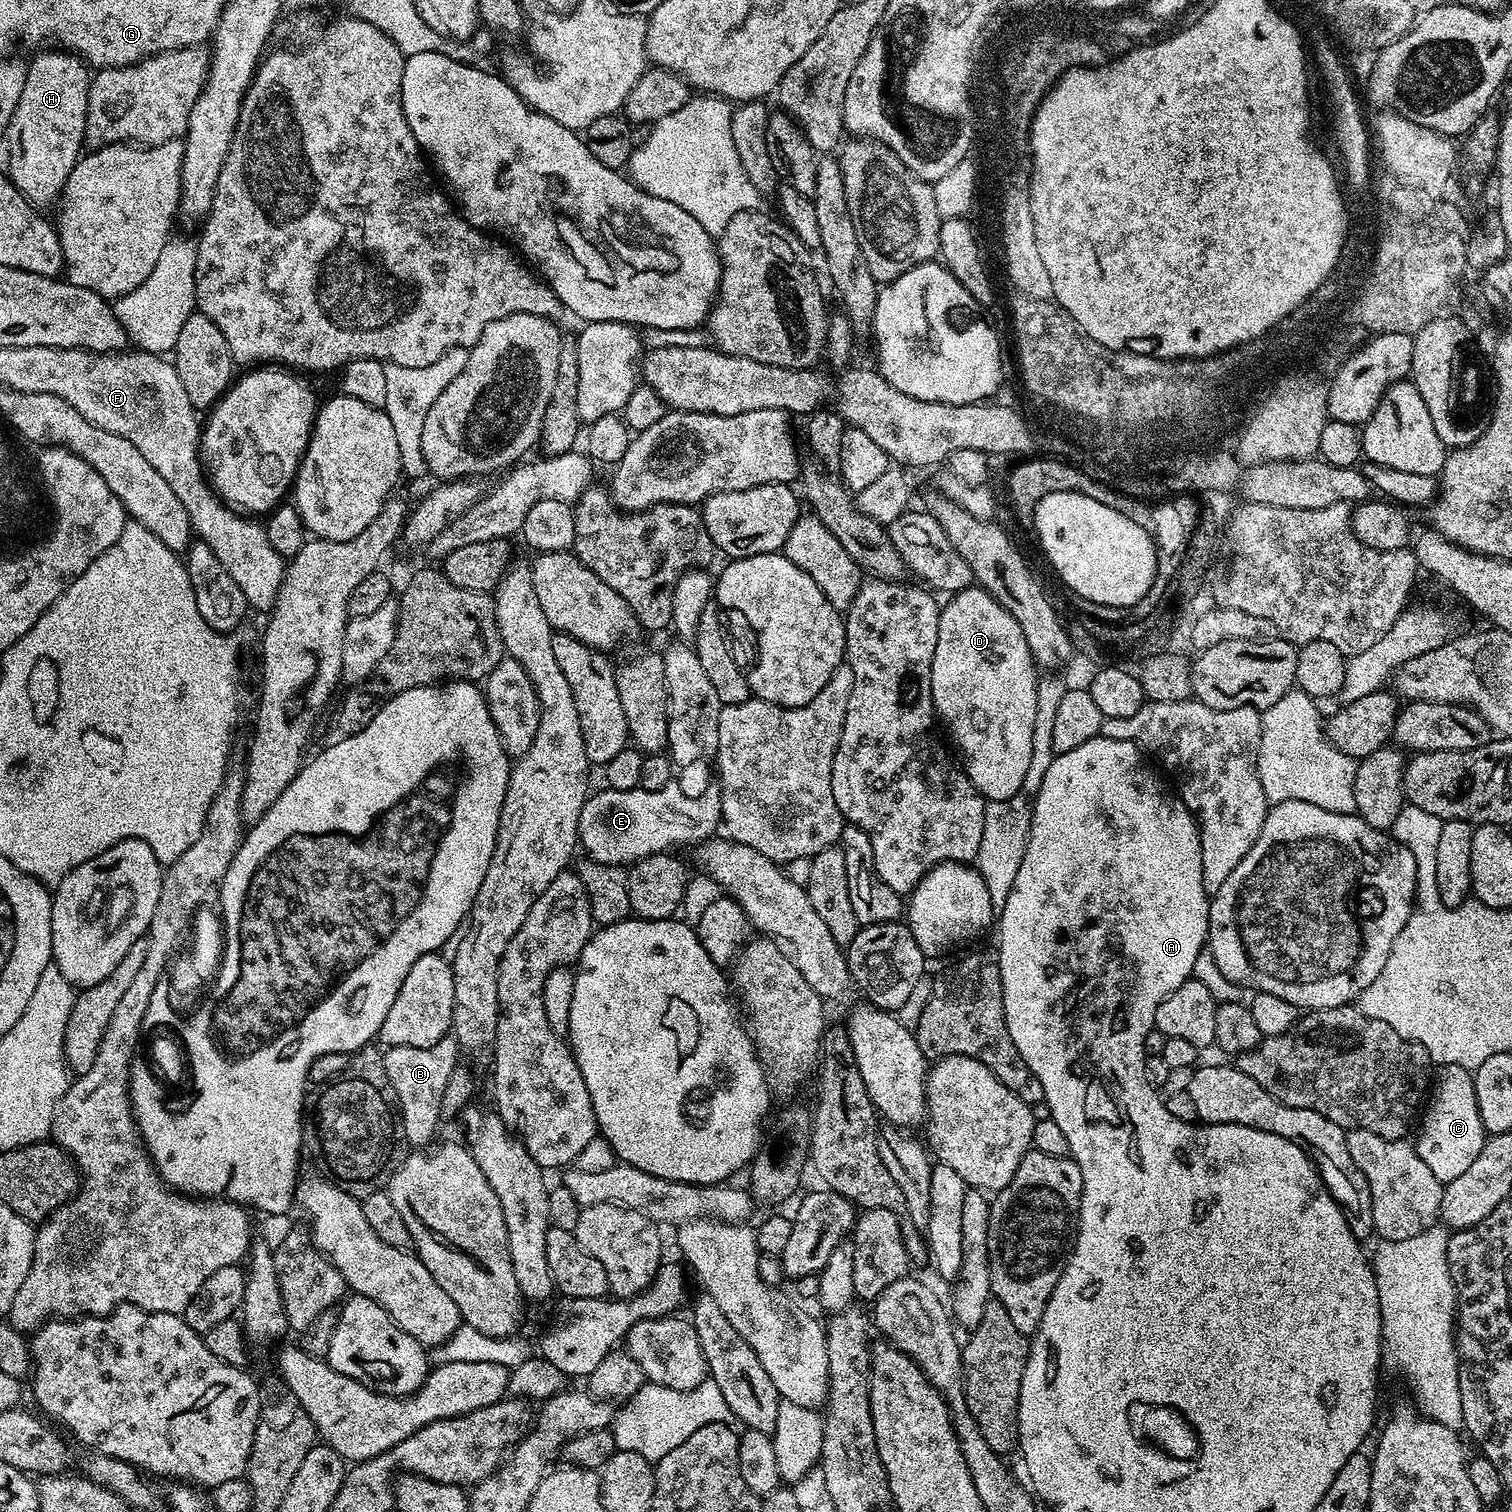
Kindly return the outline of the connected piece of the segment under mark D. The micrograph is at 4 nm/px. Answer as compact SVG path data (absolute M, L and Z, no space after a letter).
M973 586L955 593L949 600L952 601L948 605L945 603L940 609L938 646L934 649L932 664L932 694L935 715L943 723L944 720L948 723L948 732L952 735L953 742L960 747L961 754L964 755L962 767L967 772L972 785L979 790L985 801L1014 798L1014 794L1018 794L1018 790L1022 786L1022 778L1026 778L1026 769L1030 767L1030 745L1034 738L1034 710L1036 709L1036 686L1038 683L1036 661L1032 658L1032 651L1026 642L1026 634L1022 632L1022 626L985 588Z

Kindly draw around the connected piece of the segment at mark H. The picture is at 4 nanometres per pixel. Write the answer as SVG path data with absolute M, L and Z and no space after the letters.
M40 50L33 60L27 61L28 73L26 74L26 86L22 86L22 95L18 97L18 106L14 110L14 118L10 118L10 126L6 133L8 139L8 169L6 175L12 181L14 187L30 201L34 206L40 204L55 205L60 198L60 192L66 186L66 182L70 178L70 170L74 170L74 166L80 161L82 155L82 145L85 143L84 131L86 130L86 114L88 113L88 85L90 83L90 68L85 64L79 56L75 56L73 52L67 50L55 50L56 52L44 52L48 50Z

